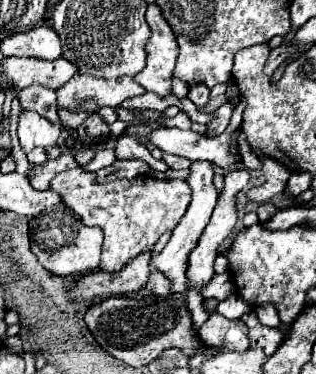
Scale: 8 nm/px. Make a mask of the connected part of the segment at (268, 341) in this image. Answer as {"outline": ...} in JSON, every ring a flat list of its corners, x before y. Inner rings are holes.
{"outline":[[255,311,243,315,241,321,249,327,251,347,265,351,267,357,271,357,281,347,281,343,285,341,285,333,281,329,271,329,271,327,261,325,259,319,257,319,257,315,255,315]]}

